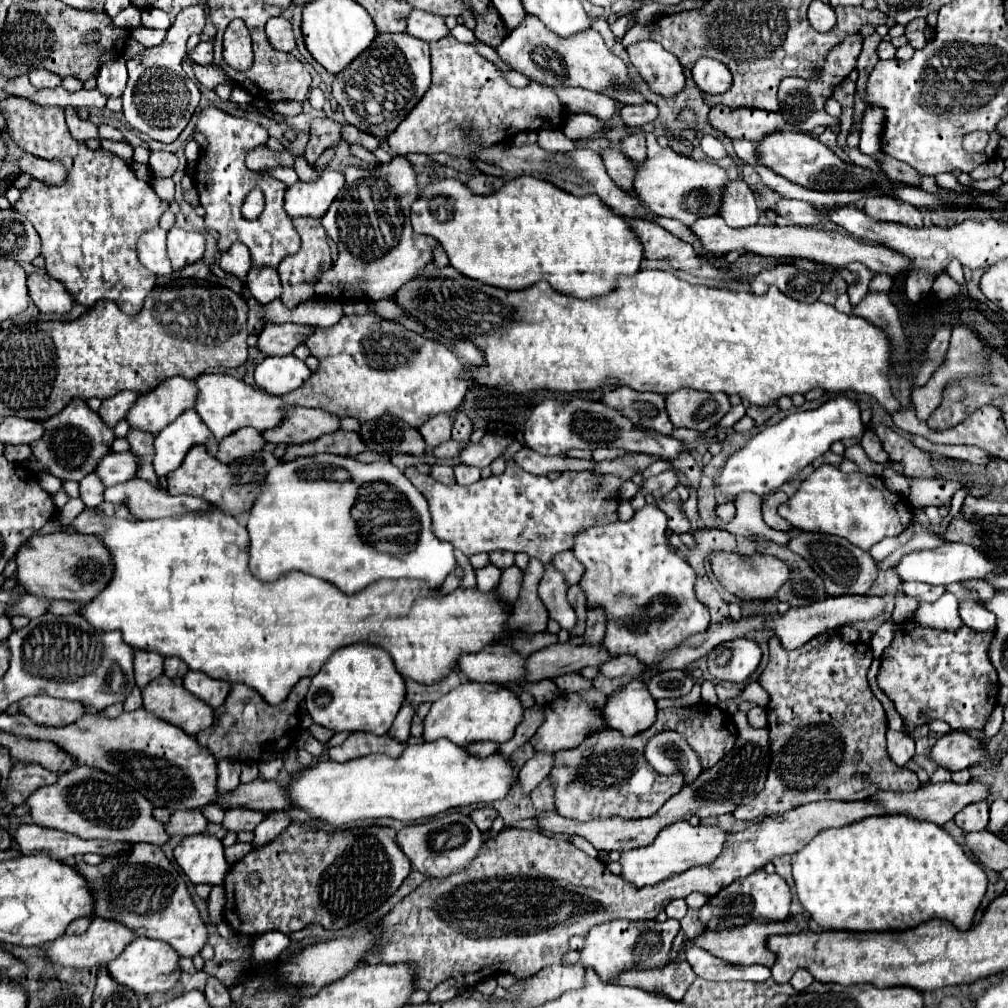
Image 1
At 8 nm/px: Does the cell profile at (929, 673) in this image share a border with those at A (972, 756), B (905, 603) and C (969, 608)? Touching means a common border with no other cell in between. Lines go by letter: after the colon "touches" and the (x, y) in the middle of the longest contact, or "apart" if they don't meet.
A: touches (959, 730)
B: touches (903, 620)
C: touches (977, 630)

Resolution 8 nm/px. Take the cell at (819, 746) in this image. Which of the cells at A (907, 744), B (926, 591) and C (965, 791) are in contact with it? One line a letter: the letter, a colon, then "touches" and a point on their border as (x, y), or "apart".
A: touches (888, 753)
B: apart
C: touches (894, 791)

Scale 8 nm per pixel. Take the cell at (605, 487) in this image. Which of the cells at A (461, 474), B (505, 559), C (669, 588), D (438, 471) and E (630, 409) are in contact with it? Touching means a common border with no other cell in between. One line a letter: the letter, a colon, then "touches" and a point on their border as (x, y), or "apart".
A: touches (469, 484)
B: touches (503, 550)
C: touches (588, 527)
D: touches (440, 482)
E: apart

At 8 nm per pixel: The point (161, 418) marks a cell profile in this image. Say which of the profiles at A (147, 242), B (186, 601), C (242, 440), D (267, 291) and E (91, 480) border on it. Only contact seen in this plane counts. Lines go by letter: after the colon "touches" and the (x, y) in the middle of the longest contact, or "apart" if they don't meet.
A: apart
B: apart
C: apart
D: apart
E: apart

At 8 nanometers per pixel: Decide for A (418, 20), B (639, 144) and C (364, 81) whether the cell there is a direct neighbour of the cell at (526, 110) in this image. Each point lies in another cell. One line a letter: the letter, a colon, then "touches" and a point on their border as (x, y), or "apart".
A: touches (439, 38)
B: apart
C: touches (424, 93)

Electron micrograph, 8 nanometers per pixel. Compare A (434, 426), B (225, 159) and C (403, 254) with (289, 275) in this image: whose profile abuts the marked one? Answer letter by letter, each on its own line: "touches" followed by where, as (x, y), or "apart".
A: apart
B: touches (300, 243)
C: touches (319, 278)

